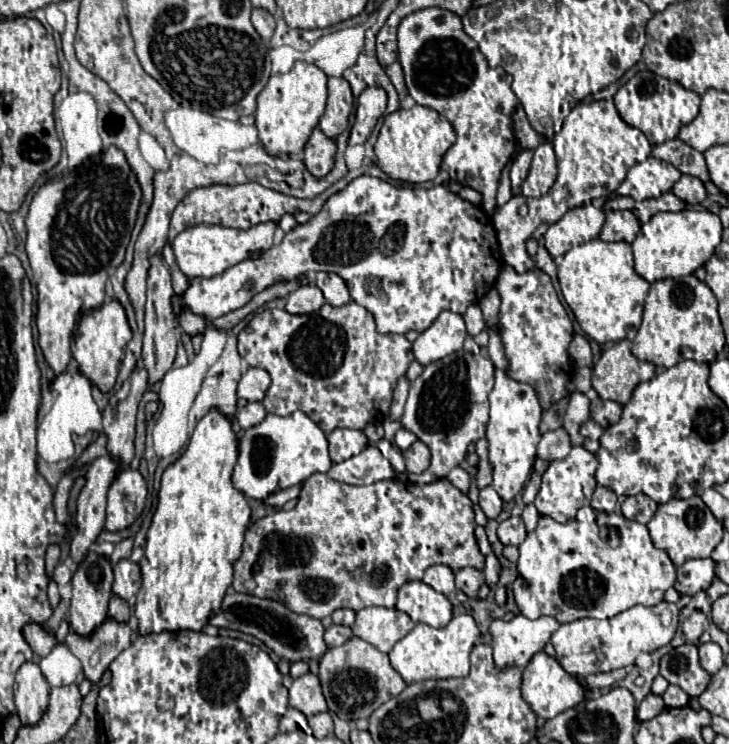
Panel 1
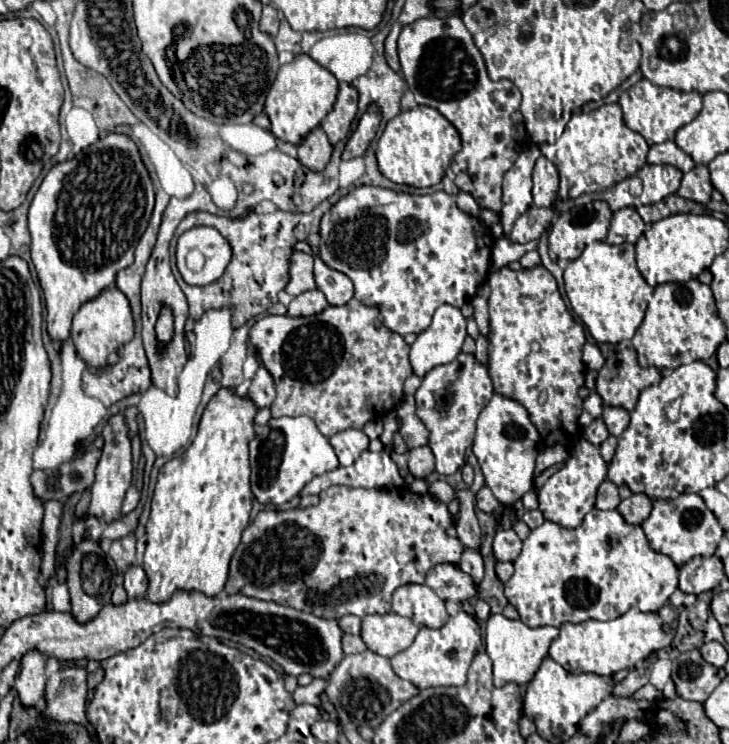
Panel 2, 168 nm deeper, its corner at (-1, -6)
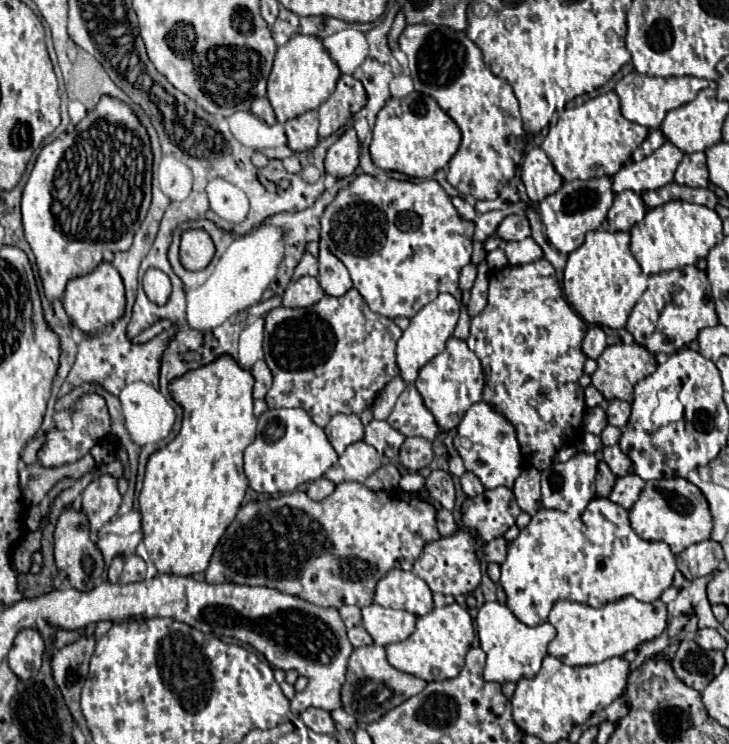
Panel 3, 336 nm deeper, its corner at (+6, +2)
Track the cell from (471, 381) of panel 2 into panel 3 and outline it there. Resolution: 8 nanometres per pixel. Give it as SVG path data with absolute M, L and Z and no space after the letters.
M454 336L446 342L446 350L434 356L434 360L430 360L420 370L418 380L416 380L416 388L422 394L424 404L434 414L442 430L450 430L458 426L458 420L462 420L466 410L472 404L482 400L482 384L484 384L484 376L482 376L482 366L480 366L478 356L468 348L464 340L454 338Z

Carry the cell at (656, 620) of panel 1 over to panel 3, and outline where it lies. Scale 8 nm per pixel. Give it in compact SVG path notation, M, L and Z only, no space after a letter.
M624 596L600 608L578 602L556 602L550 610L548 622L558 632L548 644L548 654L560 658L568 666L588 666L614 656L624 656L628 650L636 650L642 642L660 636L666 628L666 604L662 600L646 604L634 596Z

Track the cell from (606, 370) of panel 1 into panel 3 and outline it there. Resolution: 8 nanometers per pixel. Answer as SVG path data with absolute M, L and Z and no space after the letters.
M614 344L614 346L608 346L600 354L598 370L592 374L592 384L604 394L606 400L618 398L618 400L632 402L634 386L642 378L650 376L654 370L656 370L656 358L644 346L640 346L640 344Z

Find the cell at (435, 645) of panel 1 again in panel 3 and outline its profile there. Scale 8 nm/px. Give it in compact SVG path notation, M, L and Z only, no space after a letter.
M454 602L450 606L434 608L428 614L418 616L414 634L402 642L386 646L386 654L388 654L388 662L396 670L418 676L426 682L434 682L434 680L448 680L458 676L458 672L464 666L464 656L472 646L472 642L474 642L472 618L466 608Z

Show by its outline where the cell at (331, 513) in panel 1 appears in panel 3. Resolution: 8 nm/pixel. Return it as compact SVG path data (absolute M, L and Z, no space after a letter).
M354 482L338 484L334 494L320 502L310 500L306 492L290 492L240 506L234 522L228 526L228 534L220 538L204 578L210 584L236 582L246 586L270 586L324 608L340 608L344 604L364 608L372 604L374 586L388 570L412 570L422 548L430 540L438 540L438 536L436 508L412 492L398 488L392 492L370 492L370 488Z

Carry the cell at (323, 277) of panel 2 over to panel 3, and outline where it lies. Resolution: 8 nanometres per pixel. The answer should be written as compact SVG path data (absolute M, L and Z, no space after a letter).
M320 244L320 274L318 282L330 296L344 296L352 288L350 274L346 266L326 248L326 244Z

